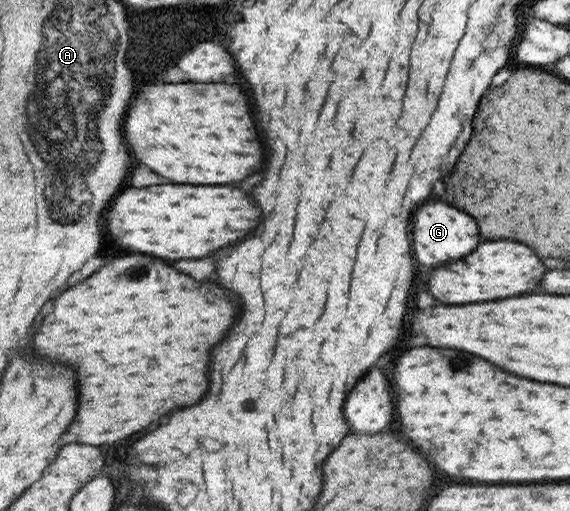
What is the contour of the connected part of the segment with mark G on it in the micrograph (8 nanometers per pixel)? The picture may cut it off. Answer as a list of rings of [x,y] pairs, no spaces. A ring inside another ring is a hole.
[[[427,203],[419,207],[419,211],[412,216],[413,227],[409,239],[413,241],[415,259],[427,267],[439,267],[449,261],[457,261],[469,255],[479,245],[479,229],[473,217],[467,213],[449,207],[445,203]]]

